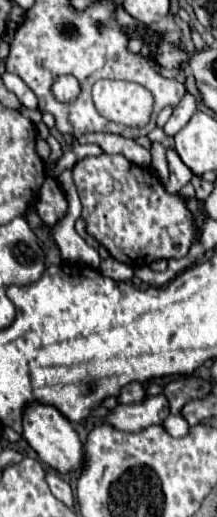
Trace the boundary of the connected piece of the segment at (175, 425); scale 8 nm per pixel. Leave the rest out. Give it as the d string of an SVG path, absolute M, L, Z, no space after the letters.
M170 414L170 416L164 420L164 428L166 428L172 436L176 436L176 438L188 434L188 424L186 424L186 420L184 420L182 416Z

